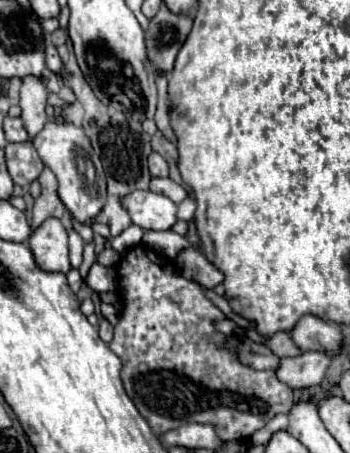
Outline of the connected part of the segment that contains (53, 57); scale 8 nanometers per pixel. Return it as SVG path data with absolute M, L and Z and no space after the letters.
M47 45L45 47L45 63L55 73L61 73L61 69L63 69L63 63L59 59L59 53L57 53L57 49L53 45Z

